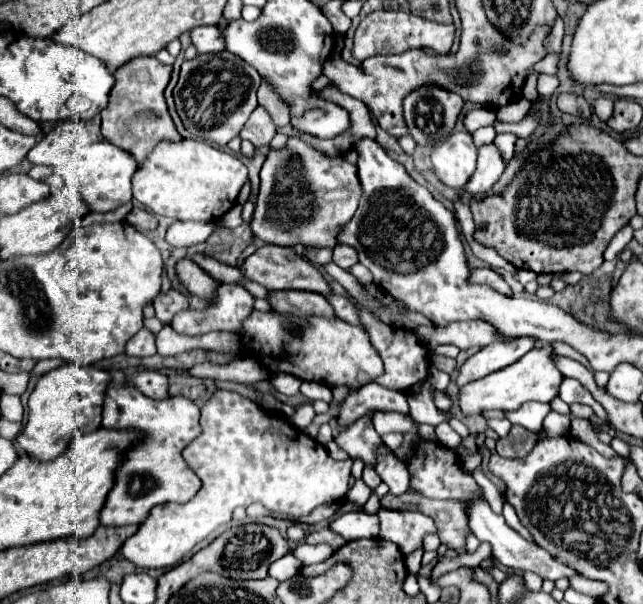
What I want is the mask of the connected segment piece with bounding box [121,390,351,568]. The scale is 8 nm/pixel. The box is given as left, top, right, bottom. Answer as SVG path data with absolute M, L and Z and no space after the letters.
M215 390L215 394L201 408L201 428L203 432L183 450L183 460L201 478L203 486L195 498L187 504L159 504L155 506L139 530L125 540L121 552L127 560L141 568L171 568L177 566L201 540L205 540L215 528L231 522L231 514L237 506L249 506L261 502L271 514L283 518L303 518L321 504L341 500L347 494L347 484L351 478L351 460L333 460L325 446L313 442L305 432L289 424L279 414L263 408L255 400L241 396L233 390Z

